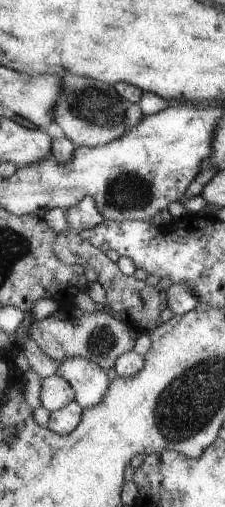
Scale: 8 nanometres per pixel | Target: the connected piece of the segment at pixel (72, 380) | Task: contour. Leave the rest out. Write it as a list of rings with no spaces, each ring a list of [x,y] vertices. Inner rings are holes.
[[[77,357],[63,360],[59,362],[57,374],[73,387],[74,400],[79,402],[83,410],[97,406],[97,402],[107,394],[108,372],[93,361]]]

